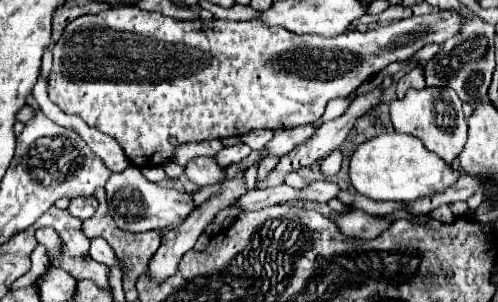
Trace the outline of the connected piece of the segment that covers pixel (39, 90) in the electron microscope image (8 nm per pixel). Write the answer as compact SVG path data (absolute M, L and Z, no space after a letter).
M38 75L38 81L32 89L32 95L36 97L40 109L46 113L46 117L50 117L54 123L58 123L60 127L66 127L66 129L72 129L76 135L80 135L86 145L92 149L92 153L96 153L96 157L100 157L104 161L104 165L116 173L116 171L124 171L130 163L124 155L124 151L120 149L120 145L110 137L110 135L104 135L92 127L88 127L80 117L76 115L66 115L56 103L52 103L48 99L48 91L46 91L46 85L48 81Z

